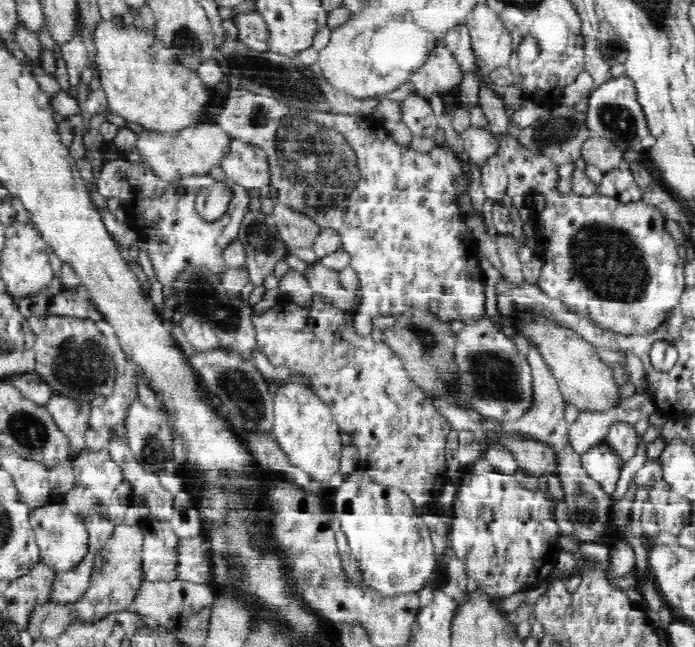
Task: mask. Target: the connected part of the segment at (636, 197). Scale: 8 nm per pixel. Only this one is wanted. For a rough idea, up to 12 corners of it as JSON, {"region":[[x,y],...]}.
{"region":[[626,166],[603,173],[600,194],[624,203],[644,193]]}

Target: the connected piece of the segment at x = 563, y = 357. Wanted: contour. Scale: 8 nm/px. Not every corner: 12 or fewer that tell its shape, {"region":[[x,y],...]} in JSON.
{"region":[[540,317],[523,334],[542,348],[568,404],[623,404],[615,369],[578,333]]}

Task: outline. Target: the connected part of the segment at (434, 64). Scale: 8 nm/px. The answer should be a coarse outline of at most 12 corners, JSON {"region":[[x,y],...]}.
{"region":[[446,44],[409,80],[428,99],[455,97],[466,70]]}

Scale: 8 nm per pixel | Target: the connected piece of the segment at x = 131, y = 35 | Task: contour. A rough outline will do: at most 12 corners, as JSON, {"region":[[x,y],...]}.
{"region":[[102,19],[109,113],[146,130],[203,120],[211,88],[153,34]]}

